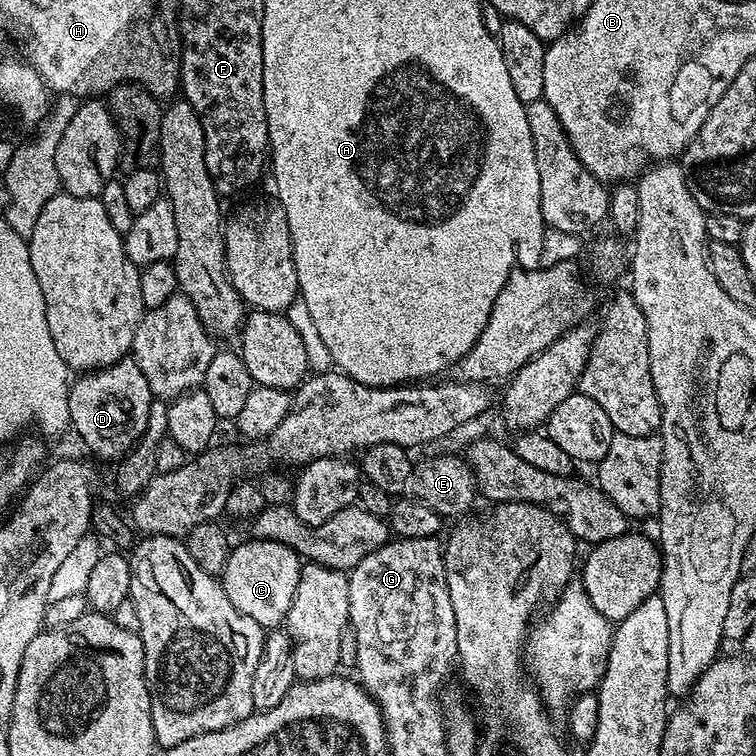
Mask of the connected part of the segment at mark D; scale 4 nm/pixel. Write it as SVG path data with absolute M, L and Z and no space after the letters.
M121 360L77 375L68 389L68 418L80 440L100 460L120 462L131 451L147 420L124 420L124 363Z

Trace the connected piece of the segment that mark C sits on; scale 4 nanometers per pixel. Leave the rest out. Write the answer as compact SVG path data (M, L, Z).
M248 538L245 544L240 544L228 553L228 561L218 579L224 588L226 598L234 602L234 610L246 614L246 618L254 618L258 626L265 630L276 630L287 621L290 610L294 606L294 594L298 594L298 582L302 567L301 556L290 546L282 542Z

